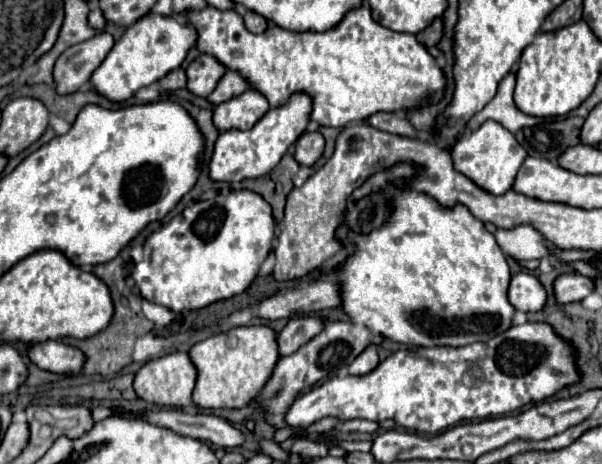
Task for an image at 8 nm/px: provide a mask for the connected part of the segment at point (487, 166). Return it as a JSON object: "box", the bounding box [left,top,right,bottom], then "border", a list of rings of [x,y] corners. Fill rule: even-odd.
{"box":[451,120,527,194],"border":[[[487,120],[485,124],[479,126],[479,130],[465,132],[453,144],[451,158],[453,158],[453,168],[465,174],[469,180],[473,180],[479,188],[491,194],[503,194],[513,186],[515,174],[523,164],[523,160],[527,158],[527,152],[507,128],[501,128],[501,124],[497,124],[495,120]]]}

